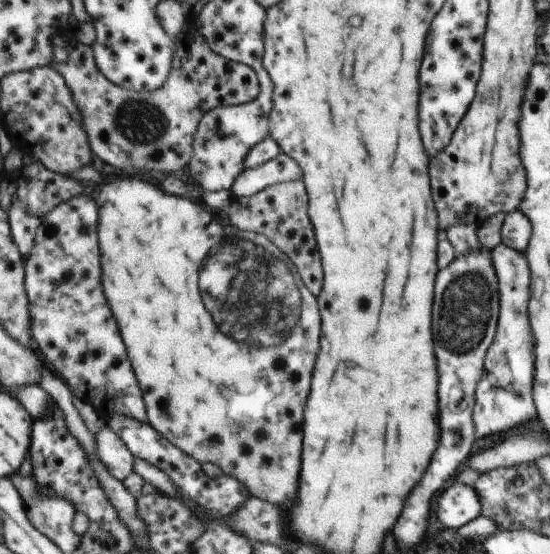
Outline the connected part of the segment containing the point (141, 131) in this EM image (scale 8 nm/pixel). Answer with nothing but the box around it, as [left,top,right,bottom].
[50,27,261,175]

